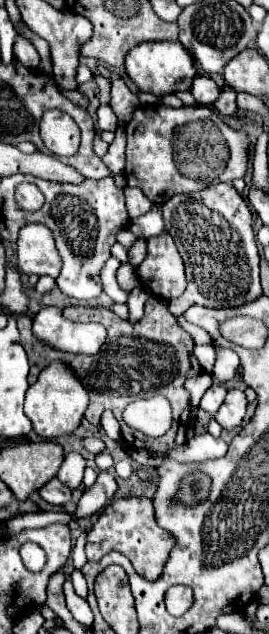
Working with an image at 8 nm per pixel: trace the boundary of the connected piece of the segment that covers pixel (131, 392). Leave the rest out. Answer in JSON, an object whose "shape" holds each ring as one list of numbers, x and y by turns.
{"shape":[[148,299,146,313,144,313,142,321,136,325,126,323,112,311,98,311,98,307,82,307,82,305,74,305,74,311,68,313,68,317,74,321,100,321,108,329,106,345,94,357,82,357,82,355,74,355,74,353,58,353,58,351,46,349,46,345,38,345,38,341,34,341,34,337,30,333,32,319,28,315,22,315,22,317,18,317,18,329,20,329,22,345,30,359,28,383,34,383,36,377,40,375,40,371,44,367,48,367,52,361,60,359,60,361,72,365,76,375,80,377,82,385,86,385,86,389,90,391,90,405,86,409,88,423,98,425,98,417,106,409,114,411,114,415,120,423,122,439,126,441,126,445,130,449,142,449,142,447,146,447,146,443,140,441,136,437,136,431,124,423,122,417,124,407,136,399,164,395,170,401,172,411,174,411,172,427,160,439,148,439,148,449,156,455,166,455,170,449,176,449,182,443,186,443,186,431,190,425,188,421,190,421,192,407,190,407,190,393,186,391,184,383,188,377,194,377,200,371,200,367,198,367,198,363,194,363,196,359,192,357,192,347,194,347,192,337,182,327,178,327,178,321,170,313,168,305,160,303,156,299]]}

